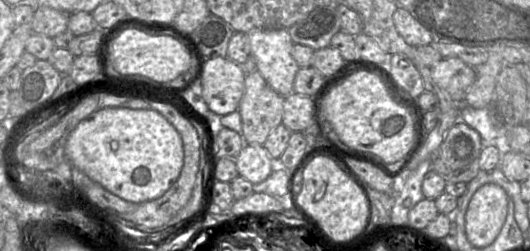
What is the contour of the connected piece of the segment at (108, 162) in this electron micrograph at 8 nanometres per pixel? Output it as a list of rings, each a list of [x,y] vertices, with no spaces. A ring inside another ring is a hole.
[[[104,108],[95,112],[69,134],[65,155],[90,179],[134,203],[164,195],[179,178],[184,162],[179,132],[153,109]]]

